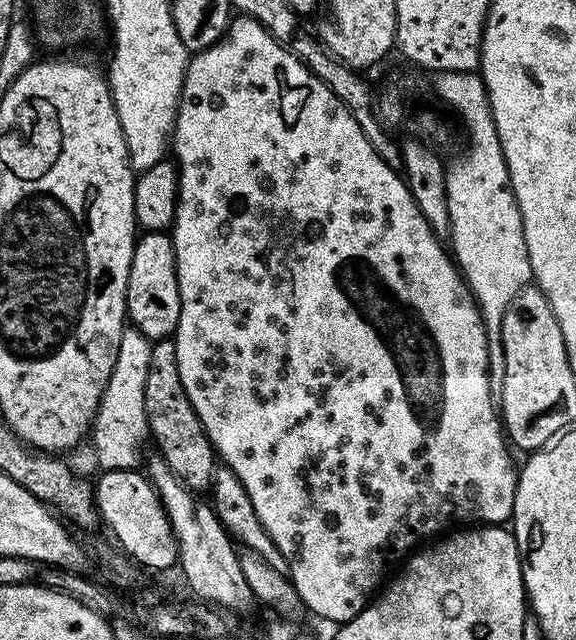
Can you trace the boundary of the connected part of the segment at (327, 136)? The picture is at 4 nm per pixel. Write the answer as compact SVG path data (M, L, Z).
M246 16L232 17L227 30L218 42L214 42L208 50L200 50L190 55L185 80L181 88L181 96L179 97L175 128L171 131L169 146L173 151L173 161L179 167L179 203L175 213L175 223L172 224L169 233L175 249L177 288L181 292L181 320L173 335L173 341L177 348L177 368L181 372L181 384L185 384L185 392L205 428L207 439L211 441L216 455L221 459L222 465L227 466L233 472L237 472L237 480L241 480L241 484L245 484L245 492L249 496L249 500L253 500L253 508L257 511L257 517L261 519L265 532L269 532L273 544L277 544L277 548L281 548L281 552L287 561L291 584L295 587L295 591L299 593L299 598L303 601L304 607L308 611L312 610L317 617L328 618L329 621L335 622L334 624L348 622L356 618L367 607L368 602L372 601L373 595L384 585L383 577L395 565L396 569L416 548L422 547L428 540L438 539L444 532L450 531L452 529L450 526L454 522L463 522L459 524L503 524L511 518L513 500L515 499L517 466L511 463L512 451L509 449L509 442L505 437L501 418L497 413L497 406L490 399L486 332L475 297L464 281L459 267L453 261L452 255L446 249L443 251L442 244L444 243L441 238L431 230L425 216L418 210L418 205L406 184L404 175L391 163L381 160L381 156L375 151L373 144L369 144L369 140L365 140L365 132L361 132L357 120L353 120L347 105L337 96L333 96L329 87L316 74L312 74L309 67L303 64L297 56L288 52L257 20Z

